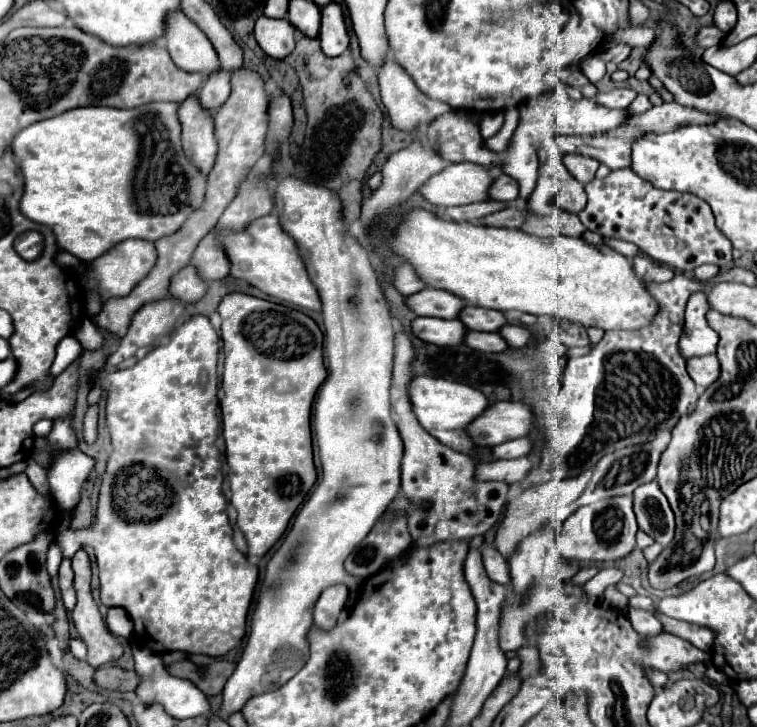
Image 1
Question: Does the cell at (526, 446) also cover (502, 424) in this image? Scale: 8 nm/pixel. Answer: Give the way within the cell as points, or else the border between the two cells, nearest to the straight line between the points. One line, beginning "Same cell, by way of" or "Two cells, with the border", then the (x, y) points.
Two cells, with the border (491, 449), (495, 446), (498, 446), (499, 444), (503, 444), (503, 442), (515, 440)

